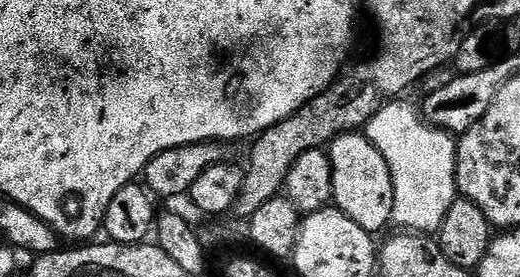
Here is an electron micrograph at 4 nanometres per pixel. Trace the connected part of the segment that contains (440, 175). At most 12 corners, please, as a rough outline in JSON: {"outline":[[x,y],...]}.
{"outline":[[398,99],[364,127],[398,230],[433,235],[457,200],[457,141]]}

